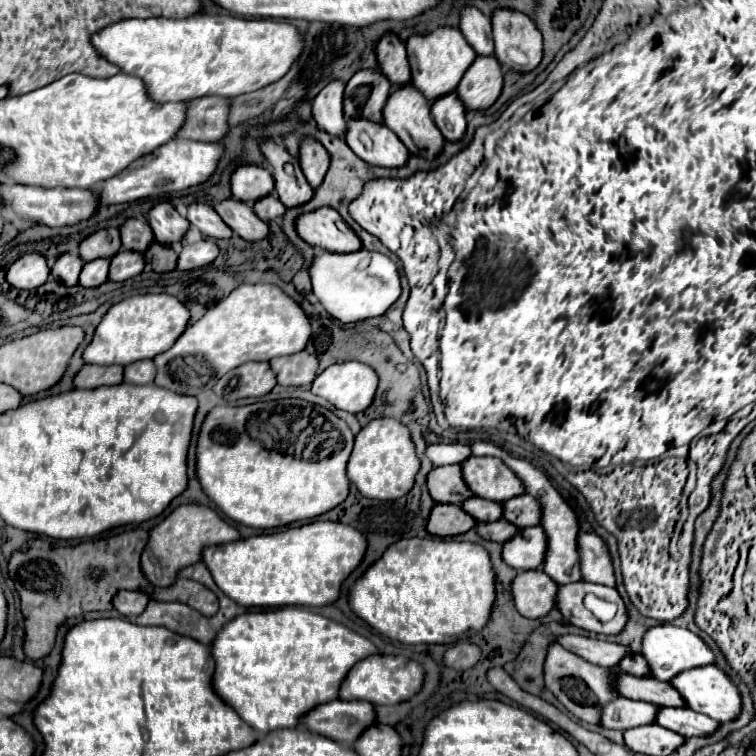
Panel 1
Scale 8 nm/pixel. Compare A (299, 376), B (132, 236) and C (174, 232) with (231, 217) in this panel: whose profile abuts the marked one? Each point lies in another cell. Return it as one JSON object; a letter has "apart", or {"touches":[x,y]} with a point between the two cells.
{"A":"apart","B":"apart","C":"apart"}

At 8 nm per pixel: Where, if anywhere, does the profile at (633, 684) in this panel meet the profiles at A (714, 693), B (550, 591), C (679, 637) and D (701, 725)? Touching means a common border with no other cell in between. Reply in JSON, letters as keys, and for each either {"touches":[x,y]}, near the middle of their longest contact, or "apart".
{"A":{"touches":[678,692]},"B":"apart","C":{"touches":[660,679]},"D":{"touches":[673,706]}}

